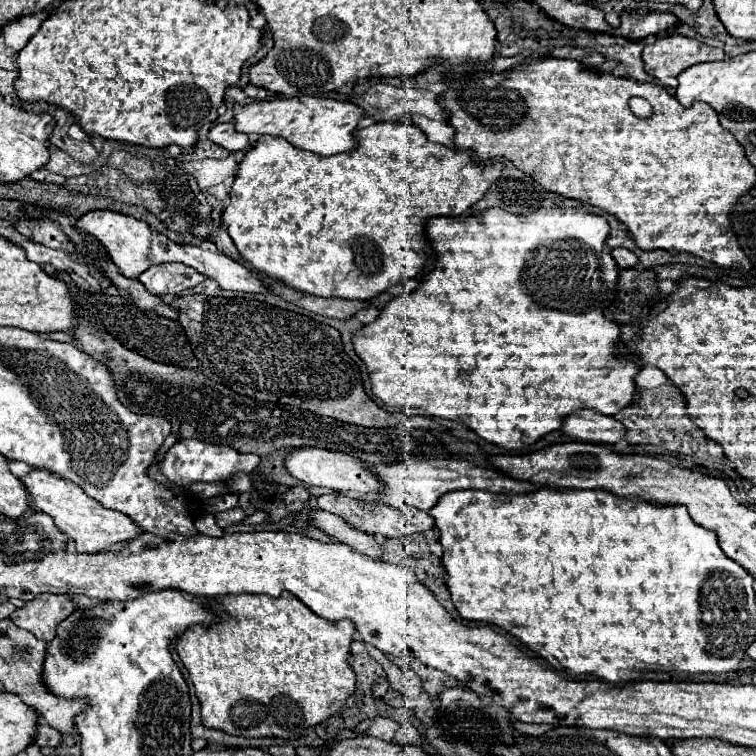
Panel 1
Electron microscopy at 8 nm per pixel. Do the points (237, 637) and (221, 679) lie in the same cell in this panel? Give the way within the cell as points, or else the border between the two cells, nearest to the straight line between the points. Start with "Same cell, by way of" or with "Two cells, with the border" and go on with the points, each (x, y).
Same cell, by way of (241, 668), (222, 680)

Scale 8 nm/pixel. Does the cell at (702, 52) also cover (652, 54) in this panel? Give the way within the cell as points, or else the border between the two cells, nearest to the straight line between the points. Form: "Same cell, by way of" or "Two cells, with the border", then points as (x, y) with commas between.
Same cell, by way of (700, 57), (672, 56)

